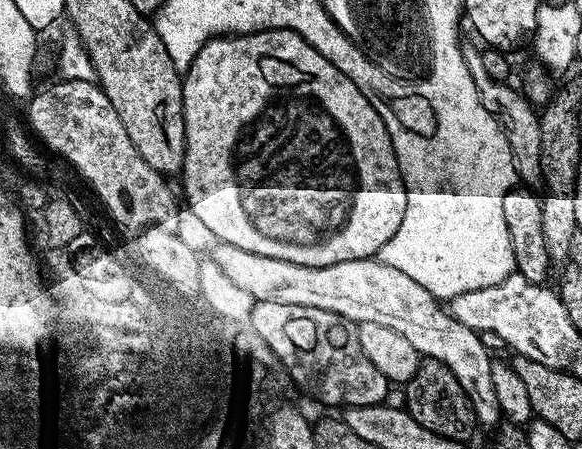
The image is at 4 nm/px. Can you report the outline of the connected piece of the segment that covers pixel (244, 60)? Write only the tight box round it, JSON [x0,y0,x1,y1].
[181,28,407,266]

